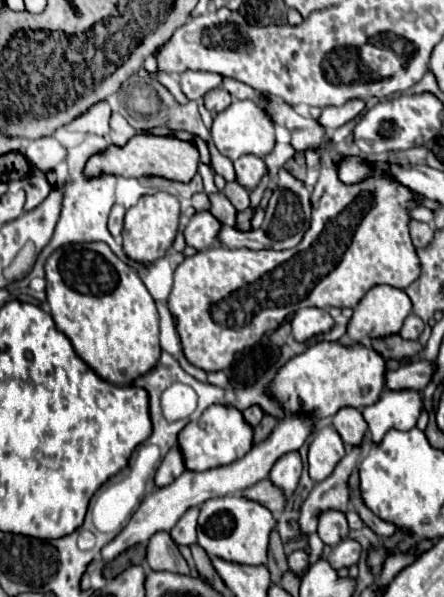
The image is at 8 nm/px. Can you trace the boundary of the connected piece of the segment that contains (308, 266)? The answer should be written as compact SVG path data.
M265 97L261 107L269 113L269 119L275 125L283 125L291 133L291 145L297 151L321 147L323 163L319 181L311 193L311 225L305 231L305 237L299 245L285 251L273 249L227 249L223 245L215 245L211 249L199 251L193 257L185 257L183 263L175 269L175 283L169 295L169 311L179 319L179 335L183 343L185 357L205 369L211 371L228 370L235 361L236 354L247 347L253 347L261 341L267 331L277 329L291 313L303 307L355 307L361 297L375 285L391 285L397 289L407 289L421 273L421 263L415 253L415 247L409 237L409 207L413 207L413 193L387 177L387 161L375 161L375 175L357 185L345 185L337 177L337 161L343 155L335 155L331 145L323 141L325 129L319 121L311 117L299 115L293 107L285 103L277 103L271 97Z

